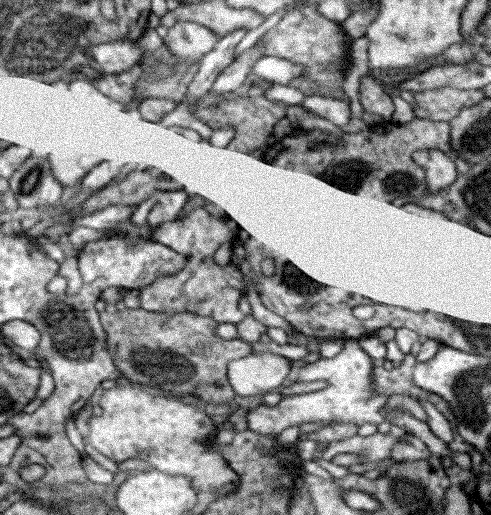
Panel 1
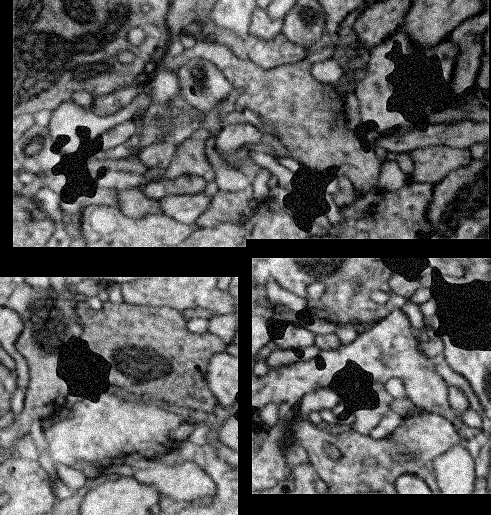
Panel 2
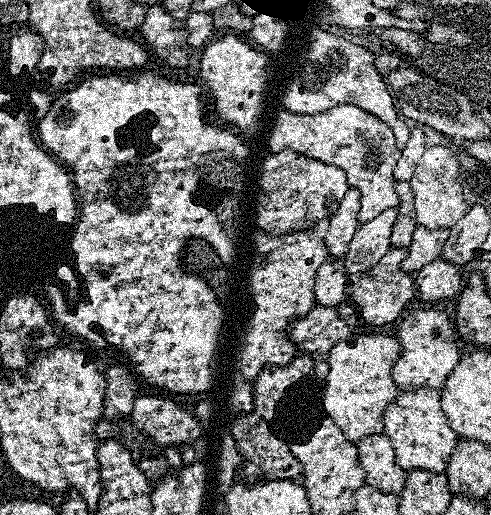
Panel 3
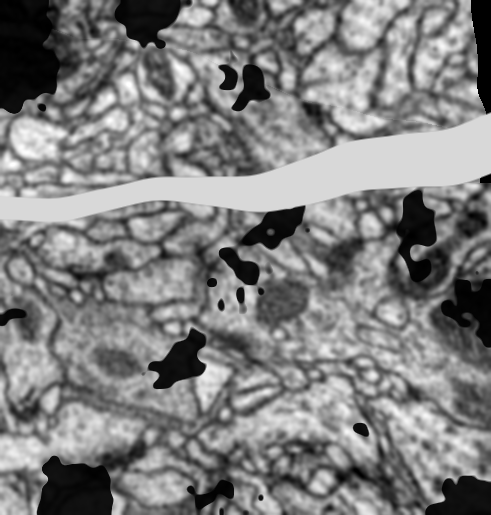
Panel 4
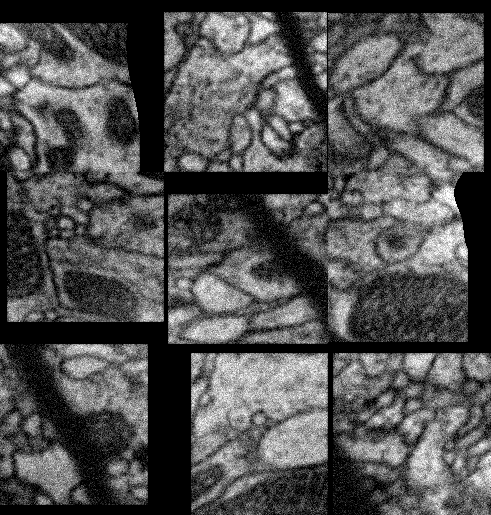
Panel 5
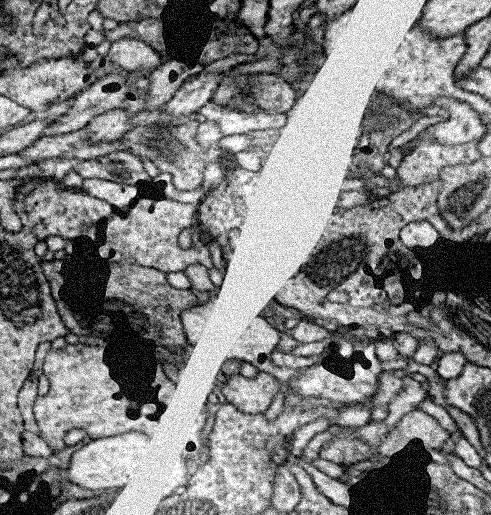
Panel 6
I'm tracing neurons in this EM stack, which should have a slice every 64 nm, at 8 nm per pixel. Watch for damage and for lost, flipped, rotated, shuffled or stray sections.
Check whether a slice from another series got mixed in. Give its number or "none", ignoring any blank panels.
3

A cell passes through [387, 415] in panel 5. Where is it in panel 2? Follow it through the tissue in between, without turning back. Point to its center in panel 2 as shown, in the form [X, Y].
[262, 27]

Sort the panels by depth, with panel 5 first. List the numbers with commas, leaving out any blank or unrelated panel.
5, 6, 1, 2, 4

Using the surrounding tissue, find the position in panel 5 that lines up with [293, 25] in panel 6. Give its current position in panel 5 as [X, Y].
[444, 454]

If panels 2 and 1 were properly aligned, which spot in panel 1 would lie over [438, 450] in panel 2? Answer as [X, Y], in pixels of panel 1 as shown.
[435, 488]

